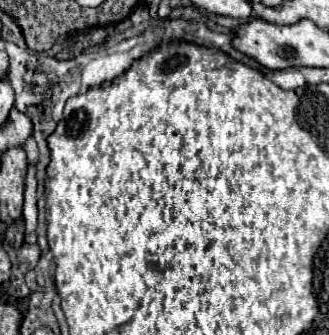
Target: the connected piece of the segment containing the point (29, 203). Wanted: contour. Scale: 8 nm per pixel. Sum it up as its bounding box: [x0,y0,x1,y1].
[24,164,36,244]

